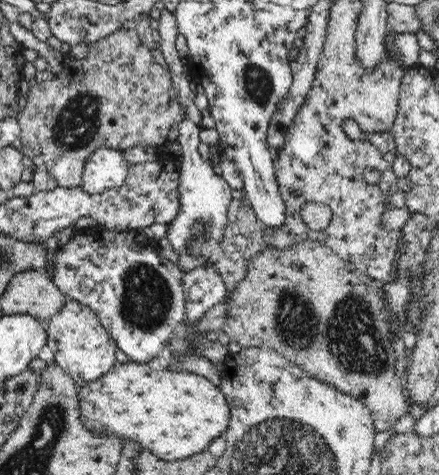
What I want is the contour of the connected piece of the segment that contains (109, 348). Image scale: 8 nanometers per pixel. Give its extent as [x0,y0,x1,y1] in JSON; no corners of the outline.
[46,299,119,383]

